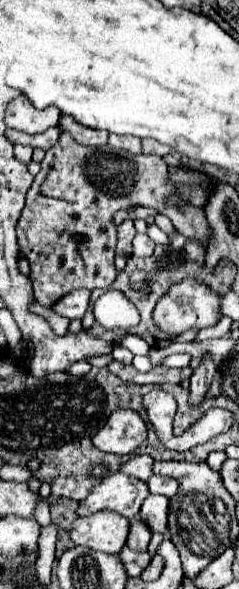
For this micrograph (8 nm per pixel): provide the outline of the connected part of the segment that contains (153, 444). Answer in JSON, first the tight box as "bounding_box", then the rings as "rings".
{"bounding_box":[134,424,178,462],"rings":[[[148,424],[148,440],[146,440],[134,454],[148,454],[148,456],[152,456],[156,462],[158,462],[158,460],[178,460],[178,452],[162,450],[162,448],[160,448],[160,438],[156,436],[152,424]]]}

